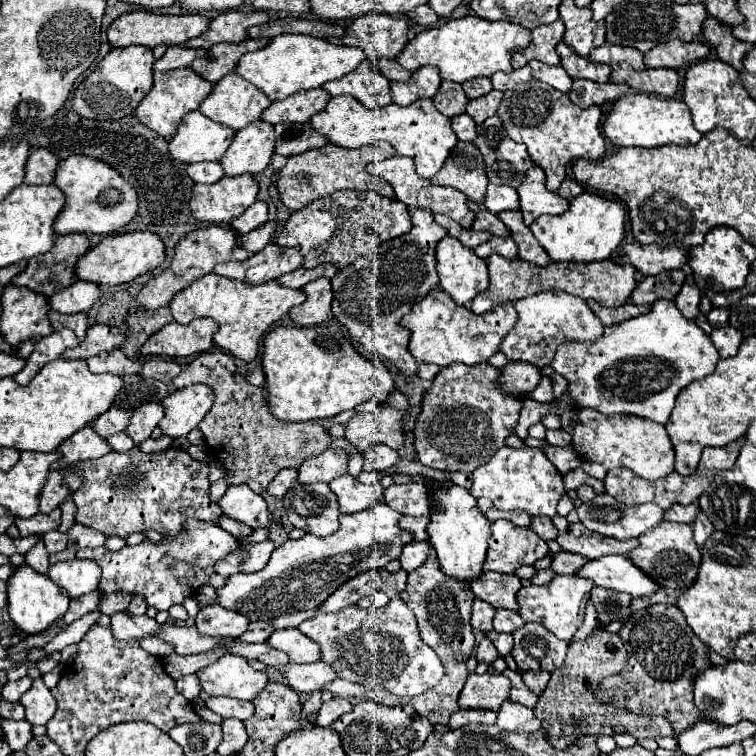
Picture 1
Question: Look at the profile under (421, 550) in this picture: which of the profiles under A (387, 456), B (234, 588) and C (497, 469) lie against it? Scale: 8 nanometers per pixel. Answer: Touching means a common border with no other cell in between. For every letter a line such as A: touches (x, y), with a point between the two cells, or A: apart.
A: apart
B: touches (402, 547)
C: apart

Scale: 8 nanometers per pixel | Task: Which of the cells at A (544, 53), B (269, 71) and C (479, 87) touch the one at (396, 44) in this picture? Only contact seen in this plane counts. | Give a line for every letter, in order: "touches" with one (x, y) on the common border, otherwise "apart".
A: apart
B: touches (352, 46)
C: apart

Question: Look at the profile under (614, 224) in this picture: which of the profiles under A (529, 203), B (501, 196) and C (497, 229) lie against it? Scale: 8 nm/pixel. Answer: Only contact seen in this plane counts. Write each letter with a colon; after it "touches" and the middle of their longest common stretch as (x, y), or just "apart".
A: touches (550, 214)
B: apart
C: apart

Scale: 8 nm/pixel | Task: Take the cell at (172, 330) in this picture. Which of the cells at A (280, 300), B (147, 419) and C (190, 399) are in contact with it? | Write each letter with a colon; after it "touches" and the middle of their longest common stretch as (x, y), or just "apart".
A: touches (205, 317)
B: apart
C: apart

